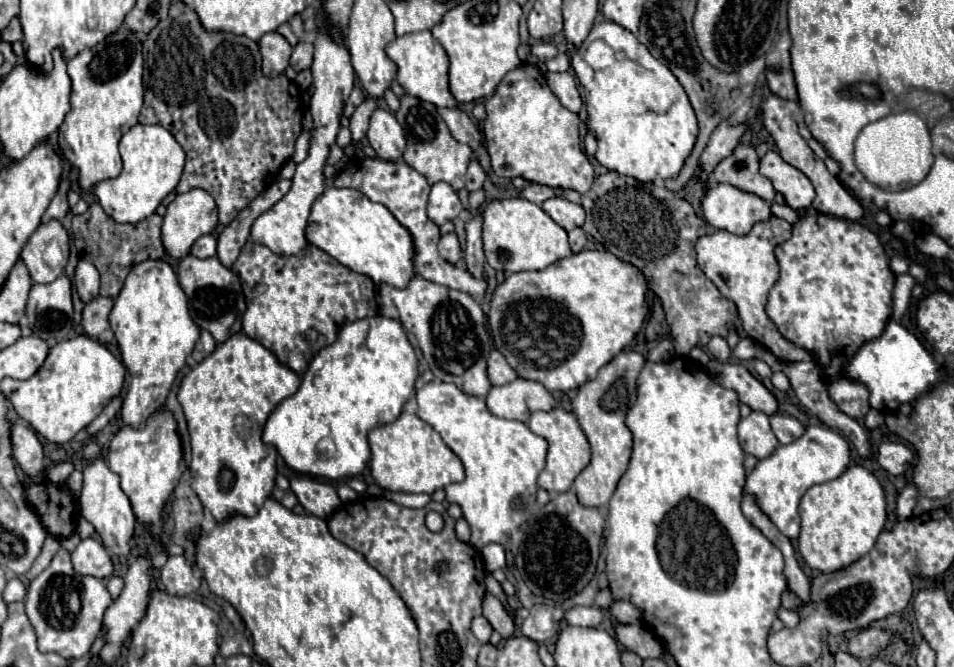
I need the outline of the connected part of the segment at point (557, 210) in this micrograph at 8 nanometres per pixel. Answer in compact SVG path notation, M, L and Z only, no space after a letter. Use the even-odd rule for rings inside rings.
M553 197L553 199L547 199L541 207L565 231L571 231L571 229L581 227L585 223L585 211L583 211L583 207L577 205L577 203L567 201L567 199Z

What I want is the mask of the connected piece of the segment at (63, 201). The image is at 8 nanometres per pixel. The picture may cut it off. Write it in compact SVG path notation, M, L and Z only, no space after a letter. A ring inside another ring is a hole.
M71 169L71 171L69 171L69 177L61 183L61 187L59 187L57 195L51 199L51 203L49 203L47 211L43 213L43 217L41 217L41 221L43 221L43 223L47 223L49 219L63 219L63 217L67 215L67 211L69 211L69 203L67 203L67 189L71 187L71 183L73 183L73 181L75 181L75 171Z

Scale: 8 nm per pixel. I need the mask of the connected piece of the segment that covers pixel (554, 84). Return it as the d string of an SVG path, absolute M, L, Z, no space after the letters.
M547 73L547 85L551 91L559 97L559 101L571 109L573 113L579 113L581 109L581 95L577 91L575 77L571 73Z

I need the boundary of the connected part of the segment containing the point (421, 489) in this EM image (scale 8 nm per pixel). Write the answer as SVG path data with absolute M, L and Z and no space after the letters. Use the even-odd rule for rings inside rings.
M403 411L395 421L371 429L367 439L371 447L369 469L375 483L383 489L431 495L435 489L465 479L461 459L443 443L437 431L421 421L415 413Z

